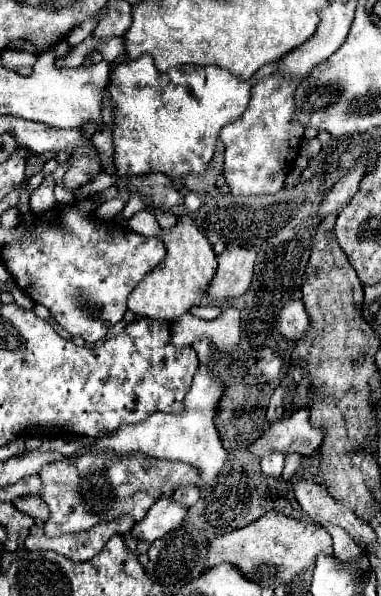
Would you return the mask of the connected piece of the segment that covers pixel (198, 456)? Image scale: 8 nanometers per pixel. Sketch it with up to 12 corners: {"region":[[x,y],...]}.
{"region":[[199,366],[183,410],[101,436],[95,450],[143,452],[199,472],[205,488],[227,452],[215,428],[223,382]]}

